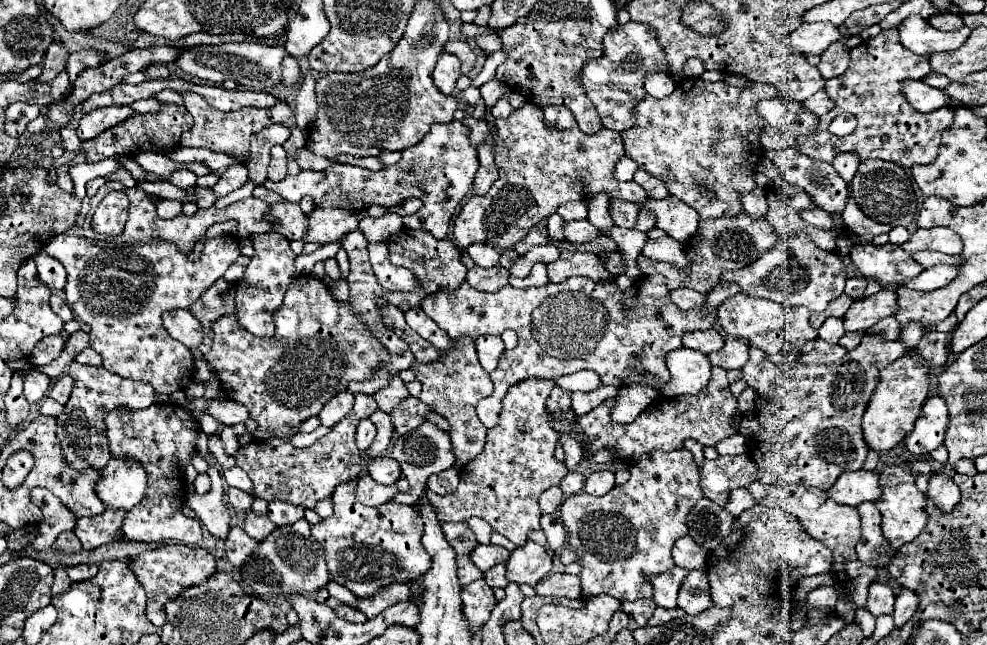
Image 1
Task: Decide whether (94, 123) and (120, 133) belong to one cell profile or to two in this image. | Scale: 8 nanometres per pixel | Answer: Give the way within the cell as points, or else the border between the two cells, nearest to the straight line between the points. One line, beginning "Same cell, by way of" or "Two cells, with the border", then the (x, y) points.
Two cells, with the border (83, 141), (92, 140), (100, 136), (105, 130), (112, 128), (115, 124), (120, 124), (123, 120), (130, 118), (136, 113)

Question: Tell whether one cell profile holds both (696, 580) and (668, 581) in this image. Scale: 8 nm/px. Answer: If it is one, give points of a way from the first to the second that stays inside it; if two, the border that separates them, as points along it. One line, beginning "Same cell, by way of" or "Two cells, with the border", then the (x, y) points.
Two cells, with the border (678, 607), (677, 598), (679, 592), (681, 586), (683, 585), (683, 580), (685, 580), (687, 574), (689, 574), (690, 571)

